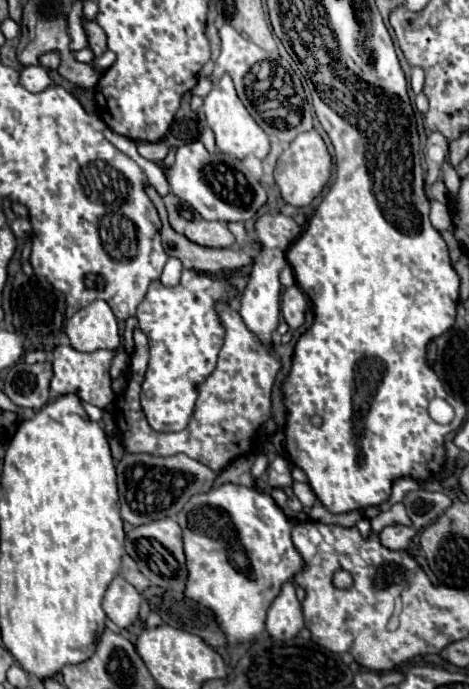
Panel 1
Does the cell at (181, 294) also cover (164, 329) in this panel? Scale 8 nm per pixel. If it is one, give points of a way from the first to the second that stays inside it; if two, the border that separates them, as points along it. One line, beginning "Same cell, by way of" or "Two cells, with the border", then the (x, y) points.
Same cell, by way of (171, 309), (168, 325)

